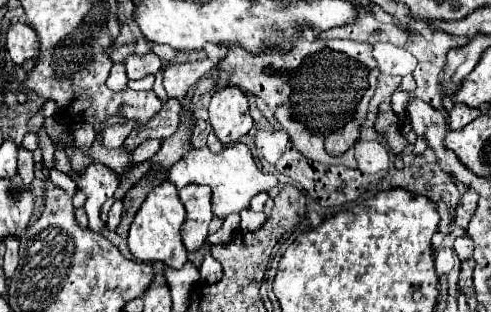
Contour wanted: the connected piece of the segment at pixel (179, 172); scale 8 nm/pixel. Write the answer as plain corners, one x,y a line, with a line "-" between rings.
243,143
227,145
219,153
213,153
209,147
191,149
179,163
175,163
169,169
169,181
177,183
177,189
183,189
189,183
195,185
209,185
211,187
211,207
213,215
227,217
233,211
243,211
249,207
249,201
259,191
265,191
273,185
277,185
277,177
271,173
263,173
255,167
255,161
251,157
251,151

